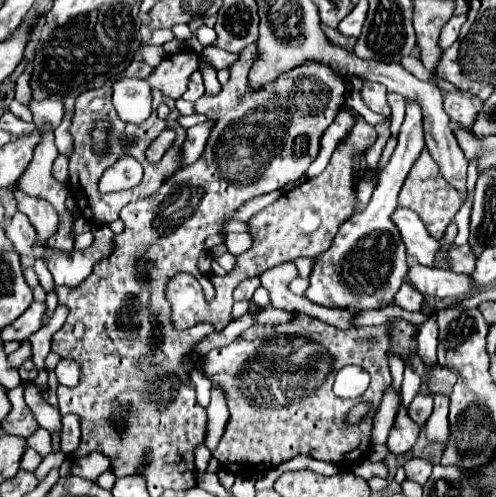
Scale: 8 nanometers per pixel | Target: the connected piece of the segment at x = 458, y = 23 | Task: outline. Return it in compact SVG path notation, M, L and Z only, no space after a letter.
M458 15L458 17L452 17L442 27L442 33L440 33L440 47L442 49L448 49L458 39L458 33L460 33L460 27L464 25L464 21L466 21L466 15Z

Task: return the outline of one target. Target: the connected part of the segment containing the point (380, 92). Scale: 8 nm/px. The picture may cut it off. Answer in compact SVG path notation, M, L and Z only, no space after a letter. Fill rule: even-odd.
M364 81L362 97L364 97L366 101L372 99L374 111L382 111L382 115L390 115L390 107L388 107L388 103L386 103L386 87L382 87L380 83Z

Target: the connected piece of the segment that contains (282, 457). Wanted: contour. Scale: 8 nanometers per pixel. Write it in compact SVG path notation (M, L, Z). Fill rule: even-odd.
M298 315L296 321L288 325L254 325L246 329L234 343L214 349L206 355L204 361L204 373L212 379L214 385L220 385L228 395L228 407L230 407L230 421L224 429L224 435L216 447L216 459L224 463L224 469L232 475L244 475L244 469L248 471L270 471L270 467L278 467L280 463L296 457L296 455L312 455L322 461L332 463L348 463L362 459L370 453L370 431L372 431L372 419L366 415L358 427L338 427L342 423L342 415L358 403L358 399L340 399L334 395L334 375L344 365L360 365L364 367L372 383L368 391L362 395L362 403L370 403L370 409L376 409L380 403L382 391L392 383L390 367L386 359L386 323L376 327L352 327L346 331L340 331L328 323L322 323L308 315ZM374 337L376 343L370 343L368 339Z

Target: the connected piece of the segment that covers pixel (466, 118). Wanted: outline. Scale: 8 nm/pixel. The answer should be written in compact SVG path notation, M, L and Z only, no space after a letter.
M448 93L444 95L444 99L446 99L444 111L448 113L448 117L456 119L462 127L470 129L474 125L474 115L478 115L476 103L468 95L460 95L460 93Z

